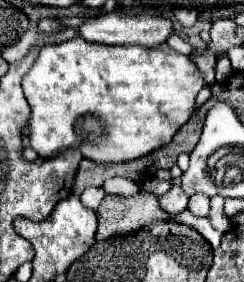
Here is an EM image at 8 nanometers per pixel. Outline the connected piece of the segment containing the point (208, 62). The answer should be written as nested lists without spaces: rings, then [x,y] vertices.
[[[193,56],[193,62],[197,64],[197,68],[201,70],[203,78],[205,78],[205,84],[207,86],[213,86],[215,84],[215,66],[217,66],[217,58],[211,58],[211,56]]]

